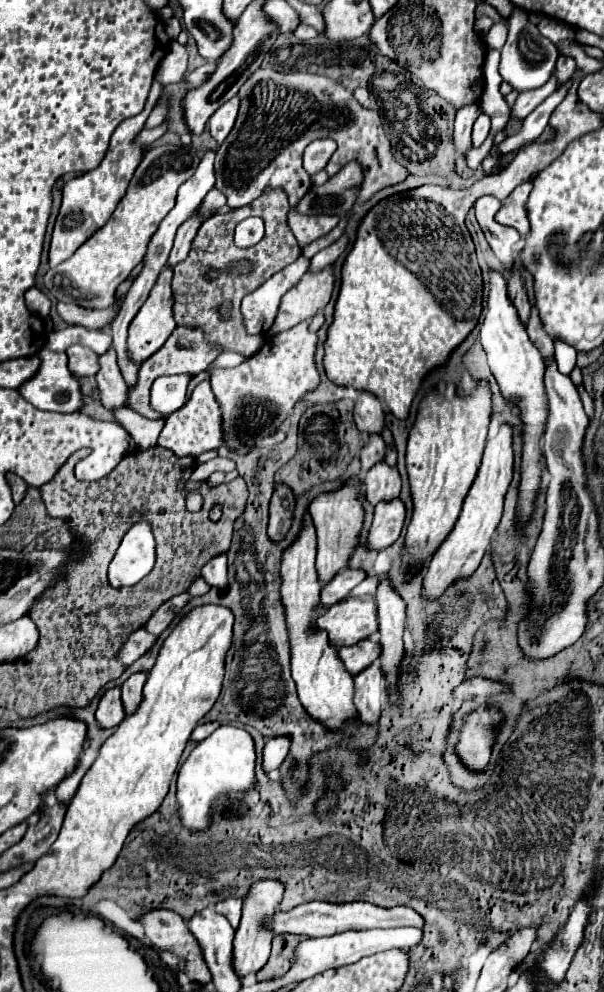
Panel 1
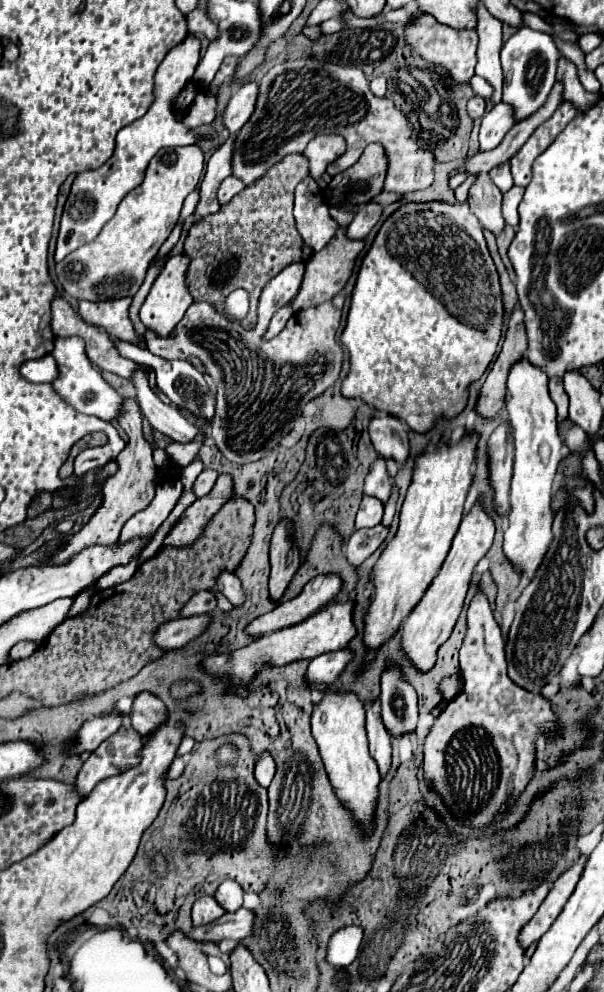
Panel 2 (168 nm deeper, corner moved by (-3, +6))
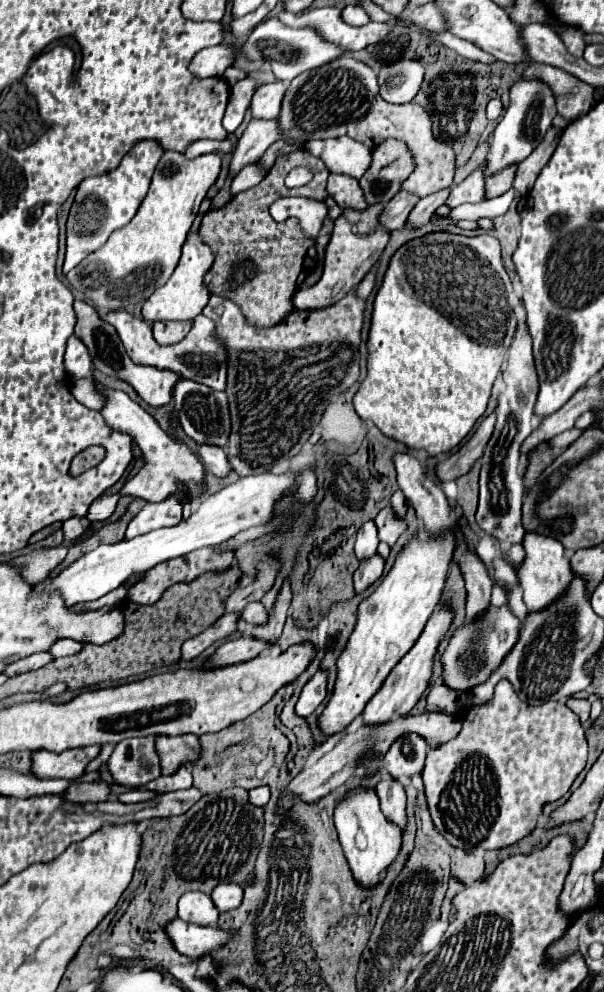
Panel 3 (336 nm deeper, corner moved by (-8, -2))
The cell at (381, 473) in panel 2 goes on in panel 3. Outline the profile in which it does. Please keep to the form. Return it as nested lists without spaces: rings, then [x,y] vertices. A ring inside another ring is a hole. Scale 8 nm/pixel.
[[[390,506],[386,510],[382,510],[376,520],[374,520],[376,528],[378,528],[378,540],[386,542],[390,548],[396,544],[396,540],[402,536],[402,532],[406,530],[406,522],[396,518],[390,510]]]

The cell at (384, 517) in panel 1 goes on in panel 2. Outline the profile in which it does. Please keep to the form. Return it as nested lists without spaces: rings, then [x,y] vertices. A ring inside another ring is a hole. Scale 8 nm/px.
[[[377,524],[373,528],[355,530],[351,538],[347,540],[347,560],[353,566],[359,566],[363,560],[367,560],[387,538],[389,526]]]

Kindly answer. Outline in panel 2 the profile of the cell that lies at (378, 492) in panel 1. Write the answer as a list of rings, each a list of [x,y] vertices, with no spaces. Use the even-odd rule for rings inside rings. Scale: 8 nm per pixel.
[[[363,496],[359,512],[357,512],[357,520],[355,520],[355,528],[371,528],[375,524],[379,524],[383,518],[383,502],[375,496]]]

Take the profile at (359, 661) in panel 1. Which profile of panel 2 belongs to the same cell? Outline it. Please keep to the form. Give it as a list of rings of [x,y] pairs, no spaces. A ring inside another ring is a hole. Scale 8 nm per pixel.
[[[337,650],[337,652],[325,652],[309,662],[307,668],[307,680],[309,686],[323,692],[331,682],[335,682],[347,668],[347,664],[355,658],[353,650]]]

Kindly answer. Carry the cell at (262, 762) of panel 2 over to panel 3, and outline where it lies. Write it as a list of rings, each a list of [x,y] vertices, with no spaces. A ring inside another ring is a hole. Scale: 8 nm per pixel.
[[[258,786],[258,788],[254,788],[254,790],[250,790],[248,792],[248,800],[250,800],[250,804],[254,804],[254,806],[266,806],[266,802],[270,800],[270,788],[266,788],[266,786]]]

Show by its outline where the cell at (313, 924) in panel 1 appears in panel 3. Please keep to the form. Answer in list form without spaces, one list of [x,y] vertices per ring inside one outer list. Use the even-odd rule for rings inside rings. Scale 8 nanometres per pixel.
[[[174,918],[166,924],[166,936],[172,942],[174,950],[188,958],[200,958],[214,948],[224,946],[232,932],[224,932],[220,928],[208,928],[198,924],[184,924],[184,920]]]

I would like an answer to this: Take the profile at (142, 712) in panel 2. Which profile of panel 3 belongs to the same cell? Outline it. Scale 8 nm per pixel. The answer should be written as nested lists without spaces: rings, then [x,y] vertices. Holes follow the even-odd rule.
[[[194,734],[158,736],[156,748],[160,754],[162,774],[166,774],[166,776],[174,774],[180,766],[194,764],[194,760],[198,760],[198,756],[200,756],[200,740]]]

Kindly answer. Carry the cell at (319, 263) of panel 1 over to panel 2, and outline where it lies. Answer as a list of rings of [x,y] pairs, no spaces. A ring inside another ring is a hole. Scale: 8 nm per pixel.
[[[367,204],[365,208],[361,208],[361,212],[353,218],[353,222],[347,226],[347,236],[353,240],[363,240],[371,228],[377,224],[381,216],[381,206],[377,204]]]

